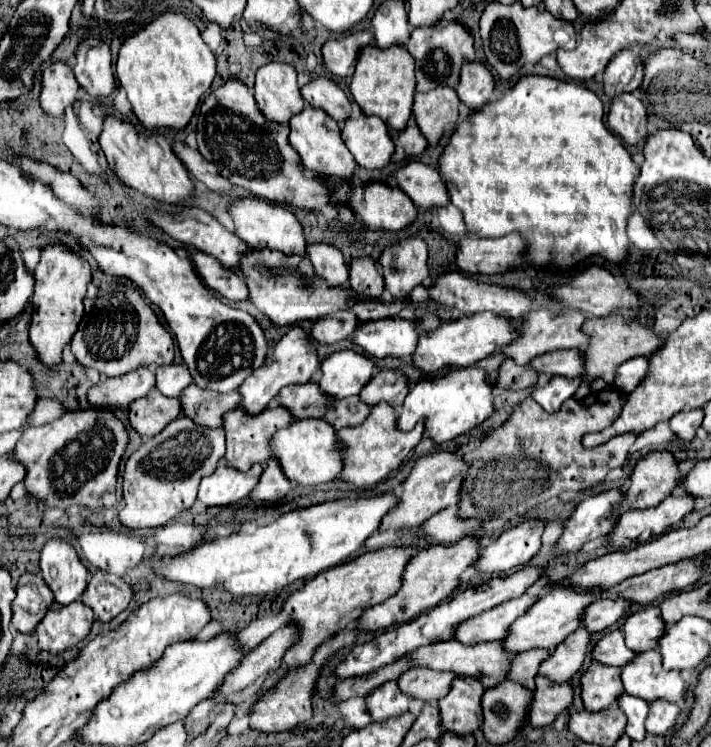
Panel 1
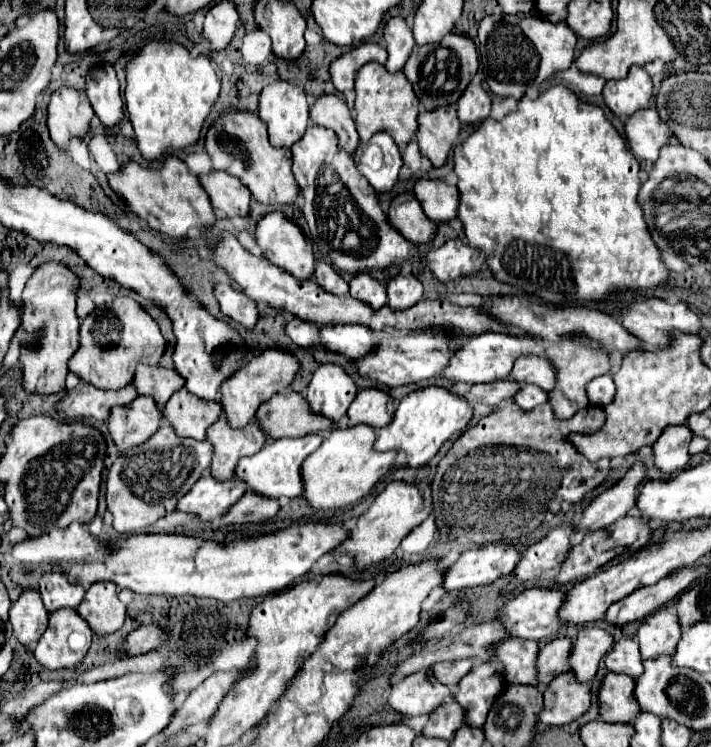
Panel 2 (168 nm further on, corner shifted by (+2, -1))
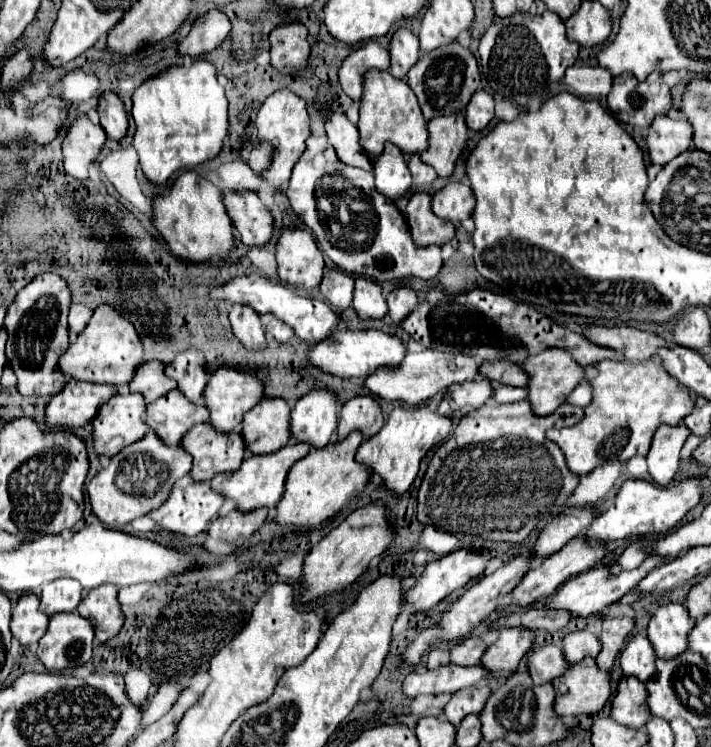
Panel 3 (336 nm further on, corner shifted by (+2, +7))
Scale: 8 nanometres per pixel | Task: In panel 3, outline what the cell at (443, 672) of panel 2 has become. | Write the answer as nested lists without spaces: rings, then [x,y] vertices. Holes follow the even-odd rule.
[[[473,635],[473,637],[461,641],[459,645],[451,647],[451,663],[463,665],[463,667],[479,665],[485,649],[487,649],[485,641],[481,637],[477,637],[477,635]]]

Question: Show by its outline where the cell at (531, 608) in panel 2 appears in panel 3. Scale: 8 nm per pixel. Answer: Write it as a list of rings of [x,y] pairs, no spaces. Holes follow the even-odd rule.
[[[649,555],[643,565],[639,565],[637,569],[633,571],[619,571],[617,575],[611,573],[611,565],[605,565],[605,567],[593,567],[589,571],[583,571],[579,575],[575,575],[573,579],[569,579],[567,583],[563,583],[563,587],[559,587],[559,591],[555,593],[555,597],[551,601],[545,603],[545,607],[551,607],[551,609],[567,609],[571,611],[573,615],[579,615],[579,617],[589,617],[589,615],[597,615],[599,611],[603,611],[607,605],[619,601],[623,595],[627,595],[633,587],[639,585],[639,581],[643,577],[647,577],[647,573],[651,573],[657,565],[663,565],[667,563],[667,557],[659,557],[659,555]]]

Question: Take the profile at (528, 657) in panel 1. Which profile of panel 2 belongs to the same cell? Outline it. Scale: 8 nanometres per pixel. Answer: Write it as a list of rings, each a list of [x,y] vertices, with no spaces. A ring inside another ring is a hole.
[[[559,637],[545,645],[541,645],[537,655],[537,675],[539,675],[539,691],[547,689],[547,683],[559,673],[567,671],[567,657],[571,651],[571,639]]]

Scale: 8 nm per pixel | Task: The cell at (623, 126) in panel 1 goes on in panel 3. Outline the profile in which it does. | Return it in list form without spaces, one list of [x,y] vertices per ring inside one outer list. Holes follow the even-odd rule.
[[[659,115],[649,127],[645,143],[651,163],[663,167],[683,151],[693,149],[693,127],[685,119]]]

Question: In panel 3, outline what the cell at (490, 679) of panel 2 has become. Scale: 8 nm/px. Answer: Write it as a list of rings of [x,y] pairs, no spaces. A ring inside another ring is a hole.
[[[505,627],[499,633],[499,639],[489,645],[481,663],[491,671],[493,679],[503,679],[515,673],[521,657],[533,647],[535,631],[527,627]]]

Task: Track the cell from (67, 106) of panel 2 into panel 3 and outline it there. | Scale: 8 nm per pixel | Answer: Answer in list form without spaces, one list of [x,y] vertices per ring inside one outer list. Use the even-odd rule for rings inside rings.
[[[79,115],[63,141],[65,171],[75,179],[89,179],[89,165],[95,163],[105,141],[105,131],[93,125],[87,115]]]

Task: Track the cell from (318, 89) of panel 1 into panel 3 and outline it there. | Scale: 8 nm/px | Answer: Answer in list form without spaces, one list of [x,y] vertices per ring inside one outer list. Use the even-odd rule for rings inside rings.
[[[333,113],[331,121],[325,123],[325,131],[329,143],[333,145],[343,163],[371,171],[371,159],[359,145],[359,131],[353,123],[349,123],[345,113]]]

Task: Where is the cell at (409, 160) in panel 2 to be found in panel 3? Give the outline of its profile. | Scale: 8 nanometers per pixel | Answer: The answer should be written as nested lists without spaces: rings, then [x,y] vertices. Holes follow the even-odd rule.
[[[411,155],[407,165],[409,165],[409,171],[411,171],[411,175],[413,175],[413,183],[415,183],[417,187],[429,185],[431,181],[437,179],[435,169],[431,169],[429,165],[425,165],[425,163],[419,159],[419,155]]]

